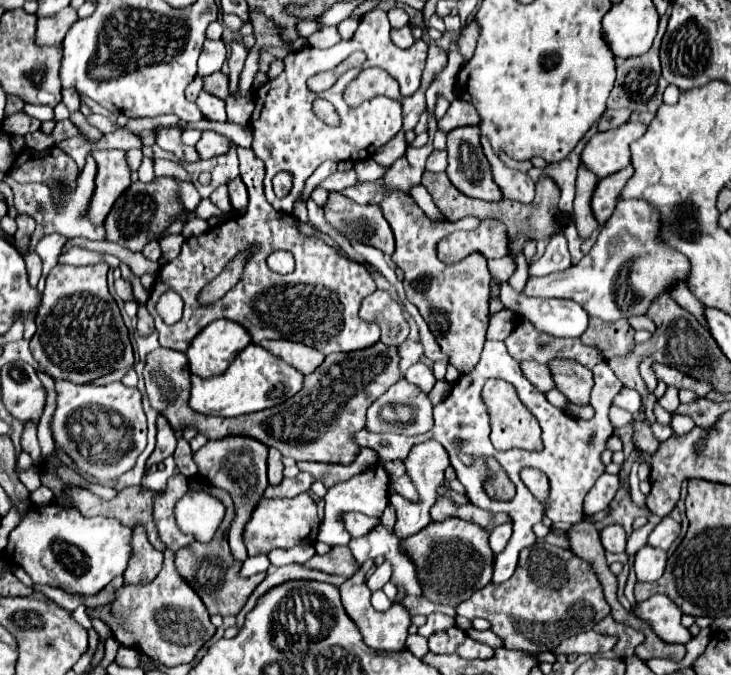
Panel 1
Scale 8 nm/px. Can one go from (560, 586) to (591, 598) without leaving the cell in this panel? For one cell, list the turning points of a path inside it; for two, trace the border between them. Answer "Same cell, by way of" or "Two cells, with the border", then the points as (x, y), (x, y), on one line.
Same cell, by way of (572, 598)

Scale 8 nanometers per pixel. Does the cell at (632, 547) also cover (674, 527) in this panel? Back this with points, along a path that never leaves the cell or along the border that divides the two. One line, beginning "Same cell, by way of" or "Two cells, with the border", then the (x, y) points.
Two cells, with the border (647, 545), (648, 536), (650, 536), (650, 532), (652, 532), (652, 530), (656, 528), (656, 526), (660, 523), (660, 520), (662, 520), (662, 518)

